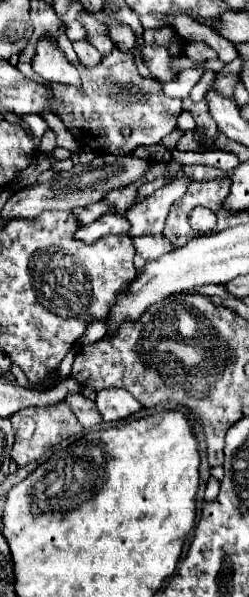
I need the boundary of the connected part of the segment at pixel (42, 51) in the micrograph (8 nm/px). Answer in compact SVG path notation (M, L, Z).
M42 39L38 43L32 67L46 81L80 85L78 69L64 57L64 53L50 39Z

